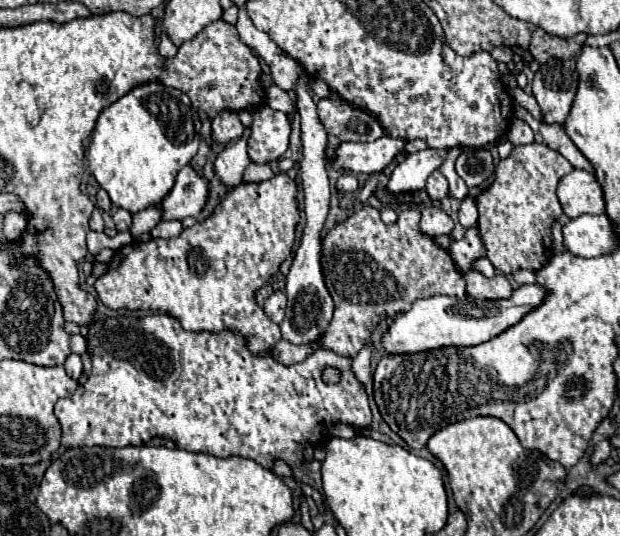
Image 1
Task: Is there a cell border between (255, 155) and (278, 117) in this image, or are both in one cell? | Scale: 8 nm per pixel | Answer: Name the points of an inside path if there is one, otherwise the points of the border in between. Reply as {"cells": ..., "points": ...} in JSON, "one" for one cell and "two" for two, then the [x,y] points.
{"cells":"one","points":[[266,157],[284,131]]}

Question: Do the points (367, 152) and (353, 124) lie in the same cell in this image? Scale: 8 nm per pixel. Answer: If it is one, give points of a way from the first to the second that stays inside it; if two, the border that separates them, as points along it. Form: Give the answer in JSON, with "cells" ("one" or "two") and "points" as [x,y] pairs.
{"cells":"two","points":[[329,161],[334,160],[338,146],[342,142],[373,142],[386,134]]}

